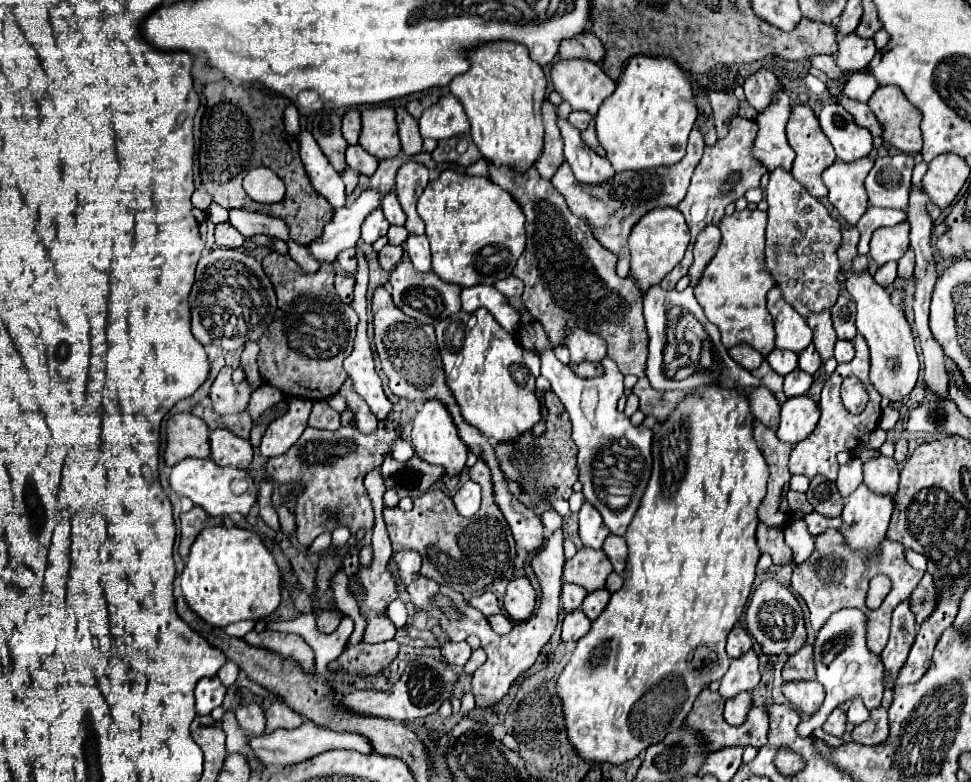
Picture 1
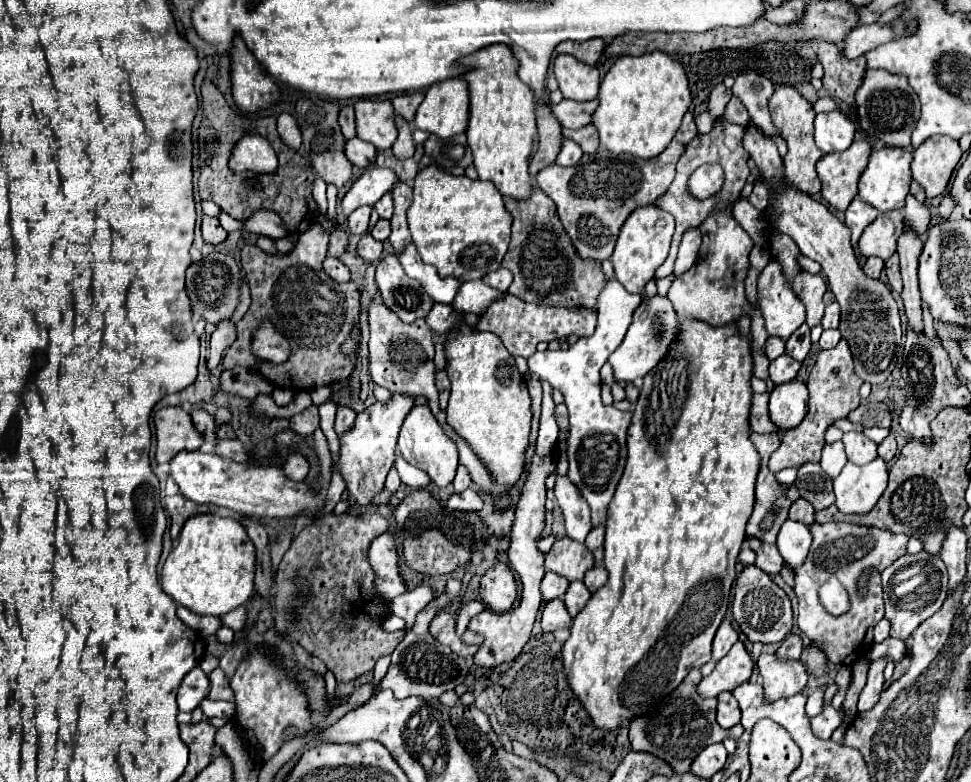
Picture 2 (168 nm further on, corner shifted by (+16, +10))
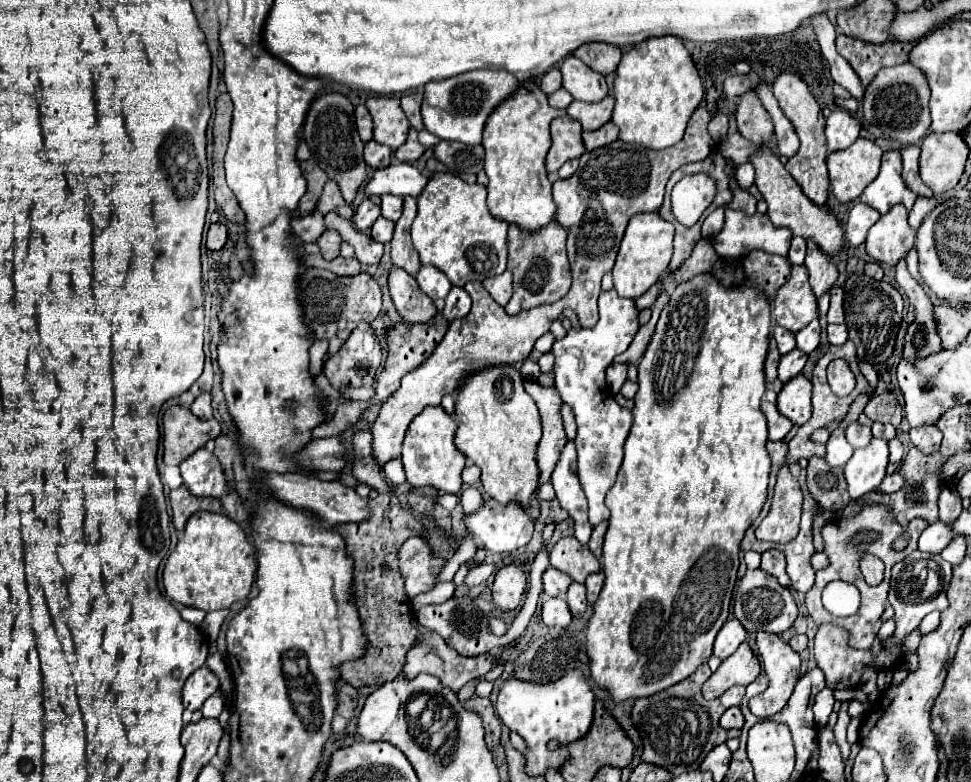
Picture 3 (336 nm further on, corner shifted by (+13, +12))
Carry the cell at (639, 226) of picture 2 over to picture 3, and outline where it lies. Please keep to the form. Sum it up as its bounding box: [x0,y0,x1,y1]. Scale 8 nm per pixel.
[613,211,675,299]

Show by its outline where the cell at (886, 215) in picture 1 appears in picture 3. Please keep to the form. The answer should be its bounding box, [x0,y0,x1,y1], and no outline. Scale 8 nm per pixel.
[845,201,881,247]

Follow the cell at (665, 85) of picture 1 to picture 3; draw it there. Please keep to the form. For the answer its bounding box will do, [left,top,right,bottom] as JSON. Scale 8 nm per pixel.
[611,35,705,151]

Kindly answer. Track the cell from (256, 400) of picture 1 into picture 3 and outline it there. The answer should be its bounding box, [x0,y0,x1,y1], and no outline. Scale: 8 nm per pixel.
[163,405,221,465]

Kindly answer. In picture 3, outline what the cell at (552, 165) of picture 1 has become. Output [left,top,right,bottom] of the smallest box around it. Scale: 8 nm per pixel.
[545,115,583,173]

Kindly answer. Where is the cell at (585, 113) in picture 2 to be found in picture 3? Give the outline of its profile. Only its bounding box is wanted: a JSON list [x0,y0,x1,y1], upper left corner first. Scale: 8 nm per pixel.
[565,97,615,131]

